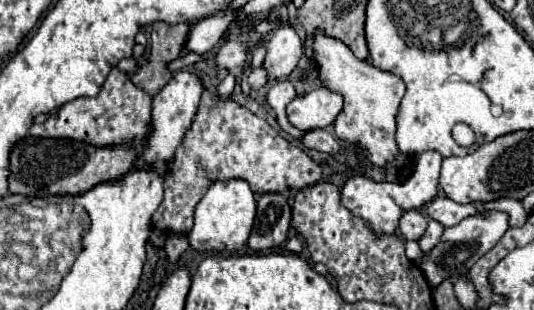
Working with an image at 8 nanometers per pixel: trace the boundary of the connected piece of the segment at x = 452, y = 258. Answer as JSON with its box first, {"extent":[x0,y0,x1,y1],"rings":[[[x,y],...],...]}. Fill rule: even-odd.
{"extent":[419,212,509,288],"rings":[[[487,212],[487,216],[469,216],[465,220],[461,220],[457,226],[451,226],[451,228],[445,228],[439,244],[431,250],[431,252],[425,252],[421,256],[421,262],[419,262],[419,268],[421,272],[425,274],[427,282],[435,288],[439,286],[443,280],[449,280],[449,278],[457,278],[461,276],[463,272],[467,272],[485,252],[489,252],[497,242],[499,238],[505,234],[505,230],[509,228],[507,224],[507,216],[503,212]]]}

